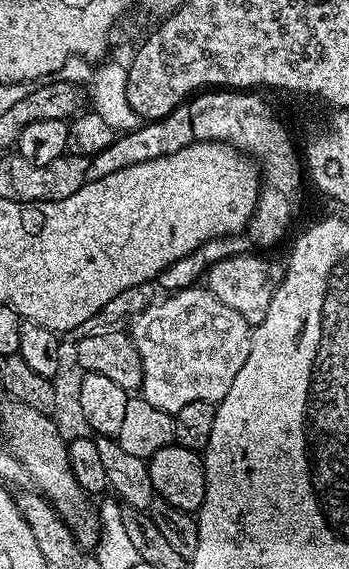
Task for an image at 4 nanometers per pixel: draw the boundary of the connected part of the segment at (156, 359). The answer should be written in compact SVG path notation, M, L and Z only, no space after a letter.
M206 287L180 289L164 297L164 301L156 300L134 314L130 322L129 336L141 355L142 400L149 402L157 411L172 415L179 413L181 407L189 407L198 401L218 403L225 399L229 387L233 387L233 379L237 379L237 371L241 371L241 367L245 367L245 359L249 359L253 326L241 319L233 307L225 307L225 303L221 303L221 299L217 299Z

